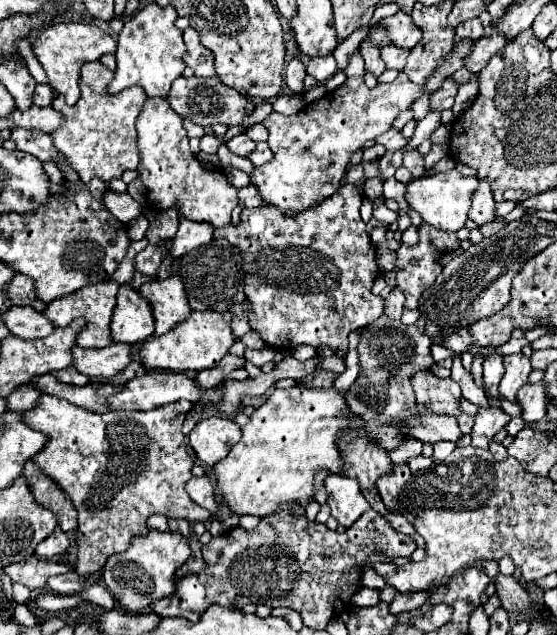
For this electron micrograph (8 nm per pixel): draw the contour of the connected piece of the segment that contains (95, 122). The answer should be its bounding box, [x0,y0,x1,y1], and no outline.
[51,61,147,183]

